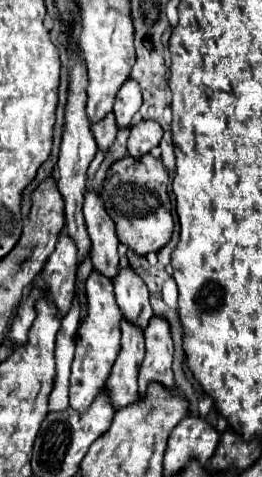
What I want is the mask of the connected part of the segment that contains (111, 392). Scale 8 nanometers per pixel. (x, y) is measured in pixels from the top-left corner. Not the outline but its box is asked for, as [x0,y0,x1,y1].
[105,321,145,411]

